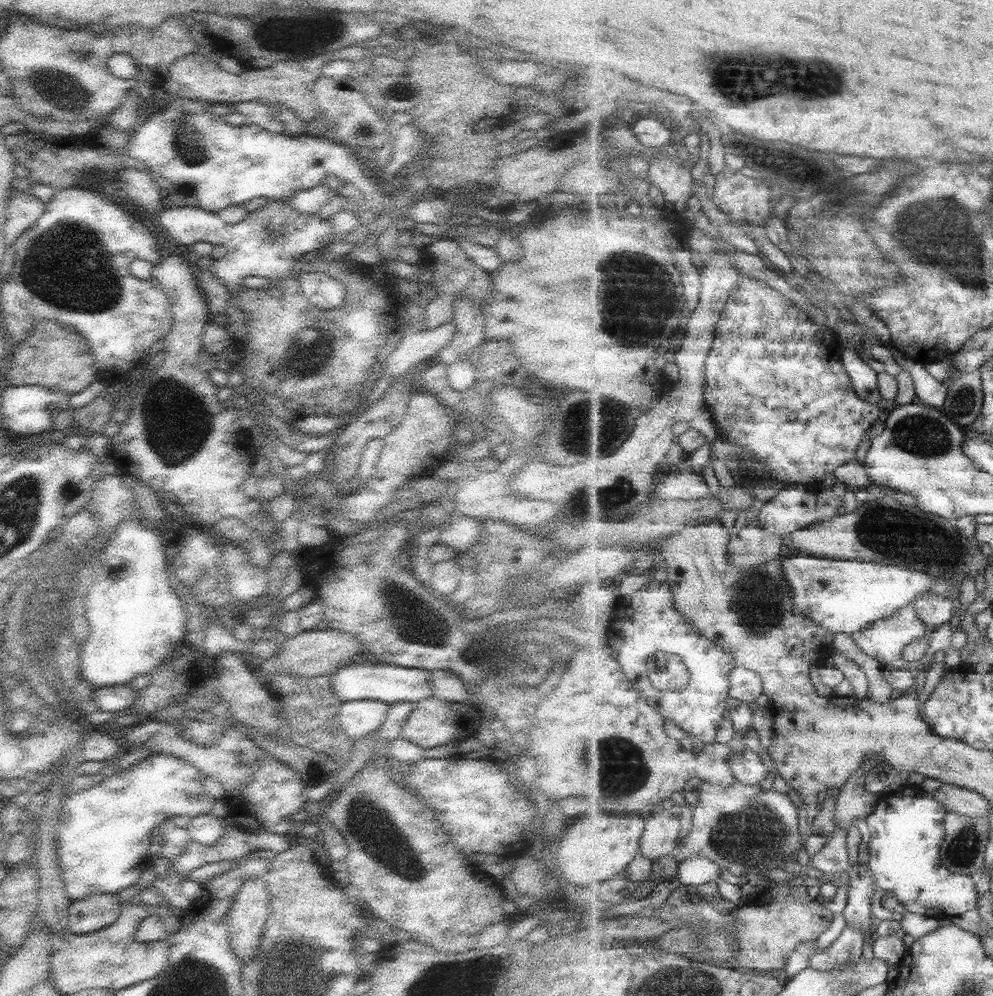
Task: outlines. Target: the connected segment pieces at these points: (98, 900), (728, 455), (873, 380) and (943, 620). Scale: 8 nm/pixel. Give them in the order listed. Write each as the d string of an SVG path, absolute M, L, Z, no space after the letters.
M119 894L90 895L70 903L68 926L72 934L88 934L116 922L123 902Z
M721 434L713 446L713 458L726 464L738 486L746 488L756 496L756 505L763 507L772 502L780 492L797 486L774 478L768 463L756 457L756 453L746 446L738 446L732 441L732 435Z
M852 347L841 350L843 353L843 362L848 374L852 378L855 392L868 402L878 405L880 400L884 400L883 394L880 394L880 376L874 368L870 368L868 361L860 356L858 350L852 350Z
M926 593L920 595L913 604L918 610L918 616L932 629L949 623L959 608L958 601L949 600L945 595Z

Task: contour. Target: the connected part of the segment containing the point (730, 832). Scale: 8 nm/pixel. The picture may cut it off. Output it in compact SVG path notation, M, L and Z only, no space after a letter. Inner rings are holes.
M738 780L730 787L704 782L697 791L700 792L700 796L698 804L692 808L692 830L678 840L678 846L671 855L679 864L699 854L715 860L724 870L729 870L744 879L752 868L763 871L776 866L782 859L792 860L798 856L800 848L804 847L806 837L802 837L800 830L800 810L788 794L776 792L774 789L767 791L756 786L750 787Z

